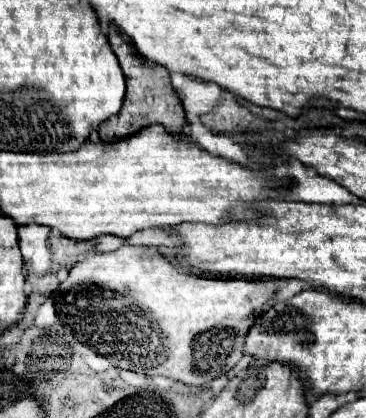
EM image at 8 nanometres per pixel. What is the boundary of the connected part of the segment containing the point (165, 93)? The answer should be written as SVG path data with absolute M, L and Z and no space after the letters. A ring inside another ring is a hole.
M114 25L110 27L108 41L110 41L110 47L112 47L114 55L118 57L120 67L126 77L126 99L124 99L120 113L100 125L100 129L98 129L100 139L104 143L114 143L114 141L130 137L130 135L138 133L140 129L144 129L146 125L154 125L154 123L162 125L166 131L184 131L186 113L184 113L182 103L170 85L168 71L164 67L154 65L154 63L148 63L148 61L144 63L144 59L136 53L130 39L124 33L120 33L120 29L116 29Z

